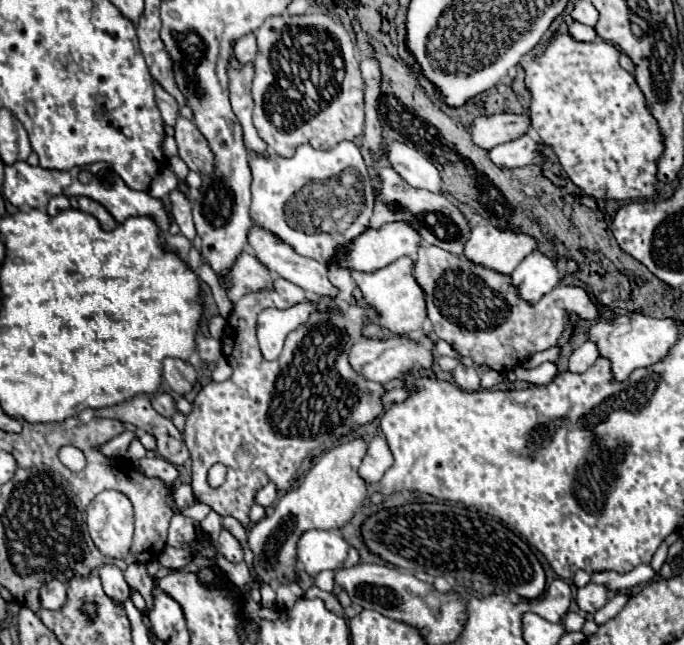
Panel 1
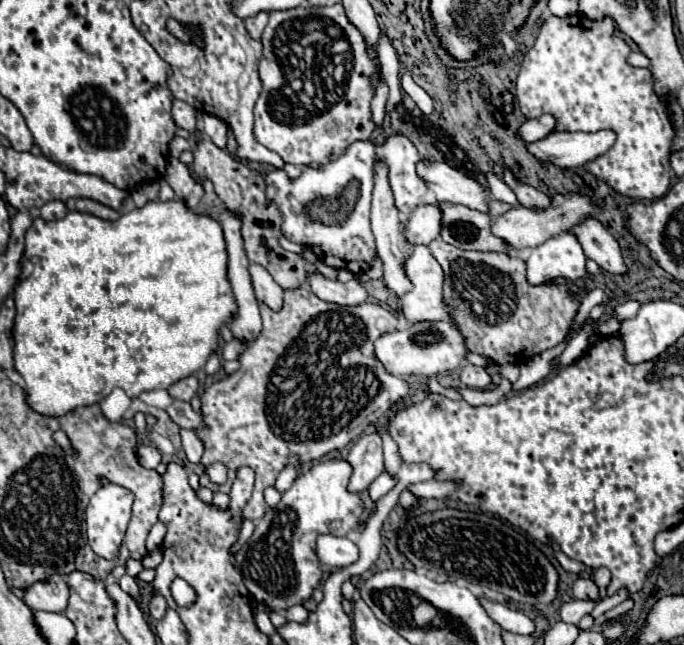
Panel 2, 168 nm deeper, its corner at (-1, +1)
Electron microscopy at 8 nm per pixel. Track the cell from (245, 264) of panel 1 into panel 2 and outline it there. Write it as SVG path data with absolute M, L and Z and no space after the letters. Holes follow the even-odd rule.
M250 263L248 271L250 271L250 277L252 277L252 287L254 287L256 299L264 301L274 311L280 311L282 293L284 293L282 287L270 277L270 273L266 273L266 269L262 269L262 265Z

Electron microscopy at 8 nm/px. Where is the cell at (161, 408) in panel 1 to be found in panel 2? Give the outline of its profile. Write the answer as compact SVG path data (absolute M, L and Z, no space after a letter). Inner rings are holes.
M172 401L172 405L166 409L166 413L170 415L170 419L178 427L186 427L186 429L198 429L198 427L202 427L200 413L196 413L190 407L190 403L186 403L186 401Z

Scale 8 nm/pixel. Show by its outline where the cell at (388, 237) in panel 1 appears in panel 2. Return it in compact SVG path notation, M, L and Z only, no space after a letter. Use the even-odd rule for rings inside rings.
M420 205L410 213L404 225L404 237L412 245L428 245L440 235L440 209L434 205Z

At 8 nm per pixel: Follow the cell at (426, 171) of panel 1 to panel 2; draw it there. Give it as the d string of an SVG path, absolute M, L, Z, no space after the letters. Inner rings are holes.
M422 157L418 161L418 177L426 181L428 189L434 193L438 201L460 203L476 211L488 211L486 189L472 177L450 167L448 163Z

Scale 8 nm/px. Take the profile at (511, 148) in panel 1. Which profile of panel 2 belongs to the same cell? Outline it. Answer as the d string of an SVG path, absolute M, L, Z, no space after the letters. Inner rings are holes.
M612 131L550 133L542 141L528 143L526 147L542 163L552 163L556 167L580 167L606 153L614 139L616 135Z

